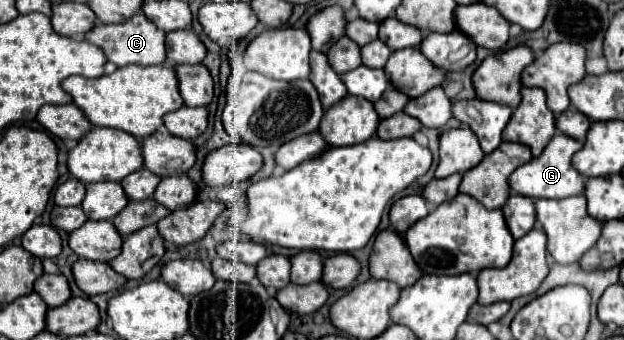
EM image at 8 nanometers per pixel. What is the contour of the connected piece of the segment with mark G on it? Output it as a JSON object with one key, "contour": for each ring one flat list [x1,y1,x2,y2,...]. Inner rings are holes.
{"contour":[[557,132,553,136,553,140,547,144,545,152,533,160,529,160,527,164,519,166,513,174,511,174,511,190,515,190,517,194,523,194,523,196,529,196,533,200,539,200,539,198,569,198,569,196,577,196,577,194,583,194,585,192,585,176,581,176,573,164,571,164,571,158,577,150,581,150,581,142,579,140,573,140,561,132]]}

